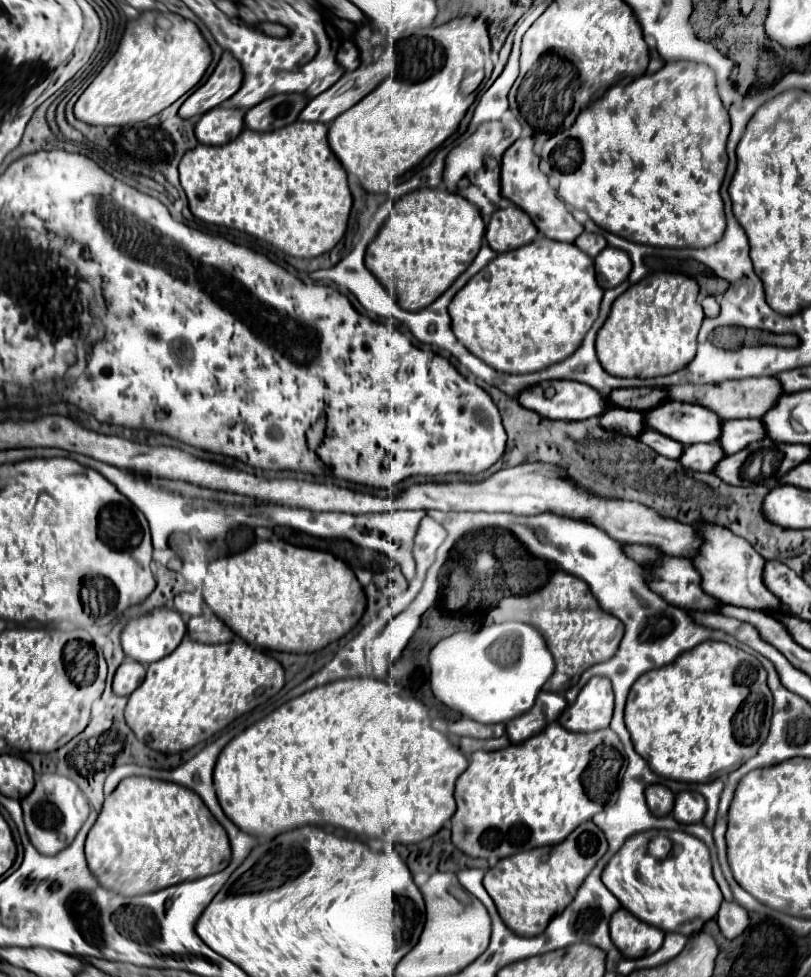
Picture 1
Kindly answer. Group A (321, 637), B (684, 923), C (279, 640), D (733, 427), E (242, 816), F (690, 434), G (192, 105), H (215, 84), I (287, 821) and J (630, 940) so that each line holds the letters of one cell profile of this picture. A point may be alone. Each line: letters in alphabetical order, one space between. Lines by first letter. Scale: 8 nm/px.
A C
B
D
E I
F
G H
J

